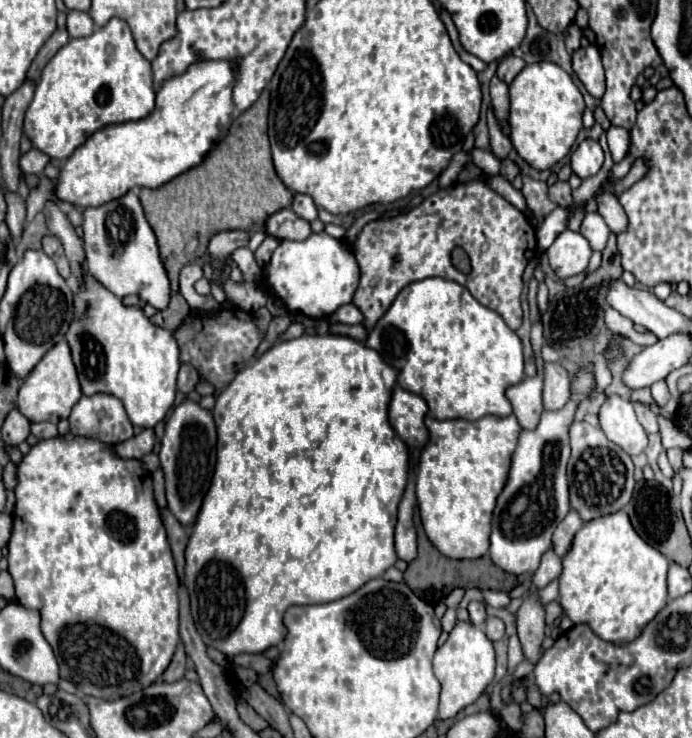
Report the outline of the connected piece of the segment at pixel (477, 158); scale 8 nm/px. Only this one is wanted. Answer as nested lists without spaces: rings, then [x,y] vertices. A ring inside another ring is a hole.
[[[475,148],[471,156],[473,163],[488,176],[499,174],[501,161],[492,152]]]

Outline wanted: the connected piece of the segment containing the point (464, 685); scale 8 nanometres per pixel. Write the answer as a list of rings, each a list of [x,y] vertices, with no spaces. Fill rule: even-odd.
[[[459,622],[451,632],[447,642],[437,650],[433,660],[435,676],[441,682],[441,702],[439,702],[439,718],[455,718],[465,706],[473,704],[483,690],[491,684],[495,676],[495,650],[491,640],[487,640],[485,632],[477,626],[469,626],[467,622]]]

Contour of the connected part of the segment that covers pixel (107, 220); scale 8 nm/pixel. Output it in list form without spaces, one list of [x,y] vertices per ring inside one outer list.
[[[129,190],[125,196],[111,200],[107,204],[101,204],[97,208],[85,208],[83,210],[83,242],[85,242],[85,256],[87,256],[87,272],[109,292],[113,292],[117,298],[125,296],[139,296],[139,300],[151,304],[157,310],[165,310],[171,300],[171,286],[167,278],[167,270],[159,256],[159,246],[153,228],[145,220],[139,196],[135,190]]]

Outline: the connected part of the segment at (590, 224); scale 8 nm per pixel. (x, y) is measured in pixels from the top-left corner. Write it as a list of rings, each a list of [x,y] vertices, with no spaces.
[[[585,212],[583,224],[581,224],[581,234],[589,240],[593,250],[603,250],[607,244],[607,238],[609,238],[609,228],[597,212]]]

